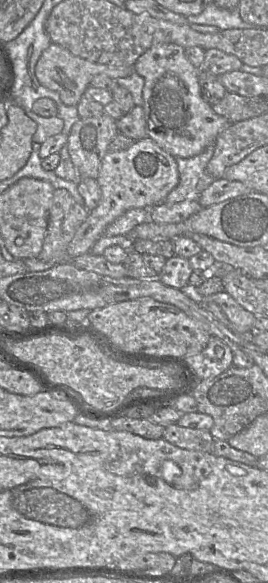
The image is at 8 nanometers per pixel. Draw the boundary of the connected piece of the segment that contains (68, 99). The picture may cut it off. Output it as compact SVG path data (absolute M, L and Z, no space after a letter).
M50 43L44 50L35 67L38 82L47 89L57 92L61 101L67 106L77 106L94 76L102 74L116 80L128 77L134 72L133 66L110 67L90 62L72 55L68 50L54 43Z

